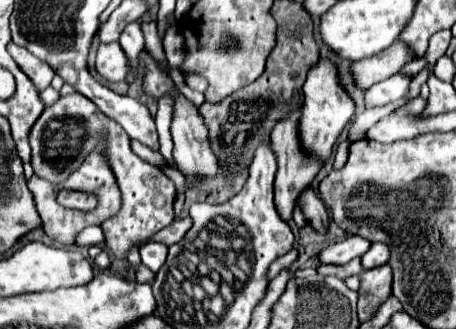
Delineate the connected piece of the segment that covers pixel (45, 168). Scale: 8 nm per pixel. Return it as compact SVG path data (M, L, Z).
M73 92L47 106L31 130L29 142L33 148L31 164L35 174L55 184L63 182L75 168L79 168L85 156L91 154L99 142L107 144L106 156L121 191L121 210L113 218L107 218L101 228L105 232L105 244L115 258L125 258L135 242L145 244L149 236L173 222L173 200L177 194L175 184L157 166L143 162L131 150L131 138L125 130L117 122L109 120L109 116L105 116L83 94Z

